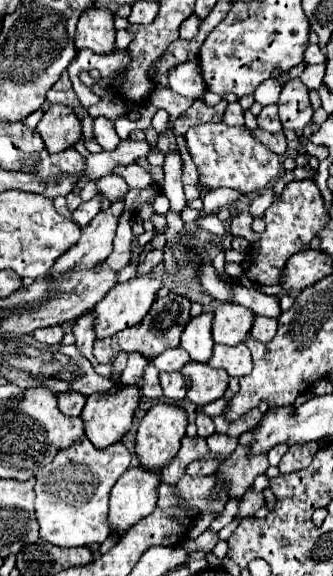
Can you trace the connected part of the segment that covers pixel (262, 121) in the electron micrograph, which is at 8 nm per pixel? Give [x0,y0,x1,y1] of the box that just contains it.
[258,104,282,134]

